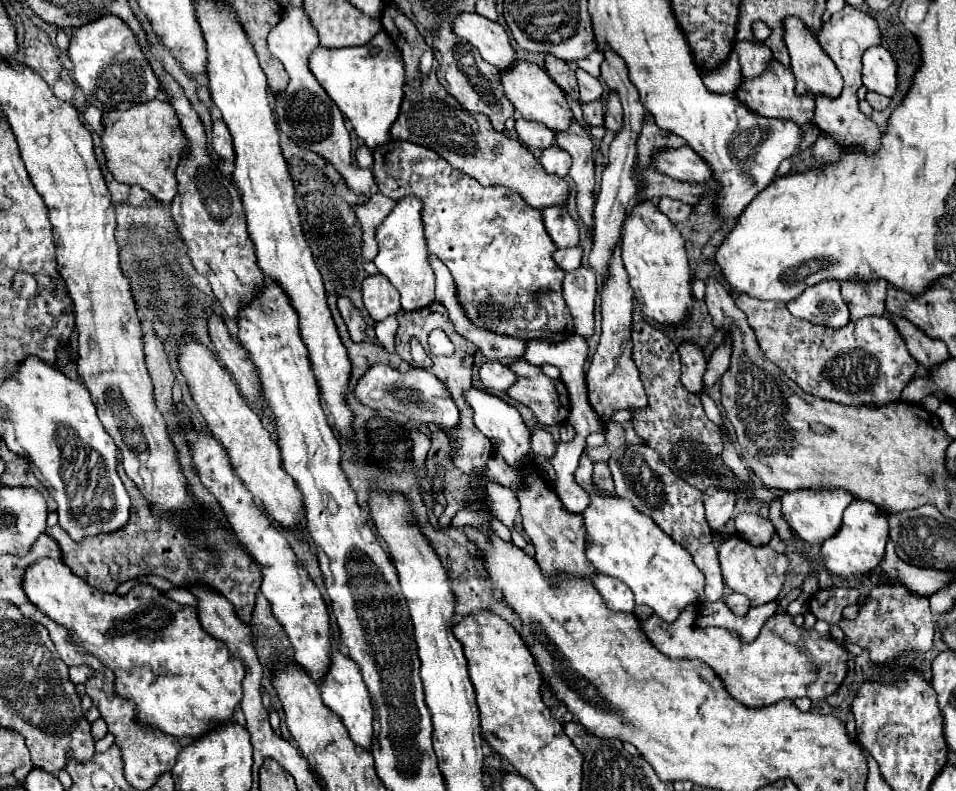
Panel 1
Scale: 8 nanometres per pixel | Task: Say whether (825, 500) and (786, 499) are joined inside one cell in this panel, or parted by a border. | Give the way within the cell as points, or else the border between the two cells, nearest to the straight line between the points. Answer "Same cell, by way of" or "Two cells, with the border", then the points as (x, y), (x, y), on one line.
Same cell, by way of (817, 498), (792, 498)

